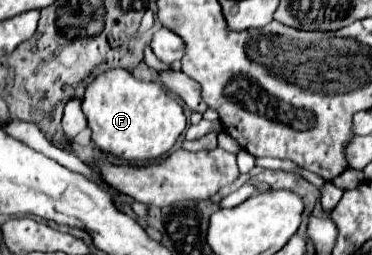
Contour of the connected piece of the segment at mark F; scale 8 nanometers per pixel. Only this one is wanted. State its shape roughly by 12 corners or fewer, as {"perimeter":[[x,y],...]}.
{"perimeter":[[107,70],[81,108],[93,144],[159,160],[185,130],[161,84]]}

